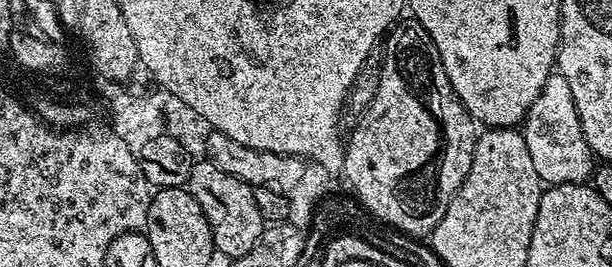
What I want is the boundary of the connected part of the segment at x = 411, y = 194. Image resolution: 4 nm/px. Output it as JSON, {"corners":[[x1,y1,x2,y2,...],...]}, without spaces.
{"corners":[[401,21,387,31,386,43,388,42,388,47,384,50,384,63,380,66,380,83,376,86,376,95,373,96,372,103,369,104,368,111,364,114,364,119,357,124,352,139,347,139,342,174,343,177,348,177,348,182,352,185,353,190,351,193,355,195,360,205,372,218,381,218,384,221,381,223,409,236,422,236,420,234,428,236,431,235,432,229,438,224,438,220,442,220,442,216,446,216,446,208,450,208,450,200,454,200,458,188,470,172,470,164,474,160,474,148,478,137,478,123,471,112,464,107,460,97,454,92,454,88,450,84,450,76,446,76,442,56,438,56,438,48,430,40,430,32,426,32,426,28,422,28,422,24,418,21,407,21]]}

